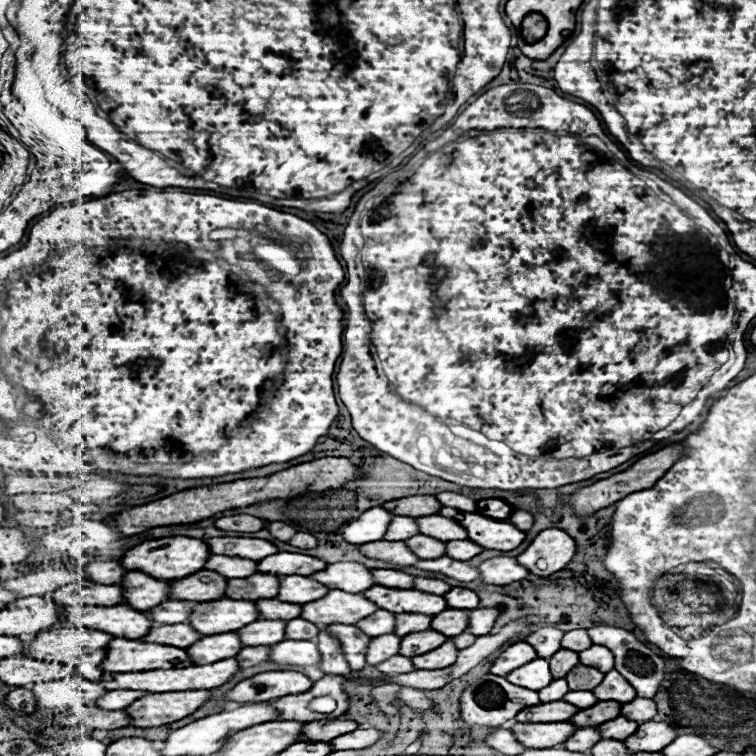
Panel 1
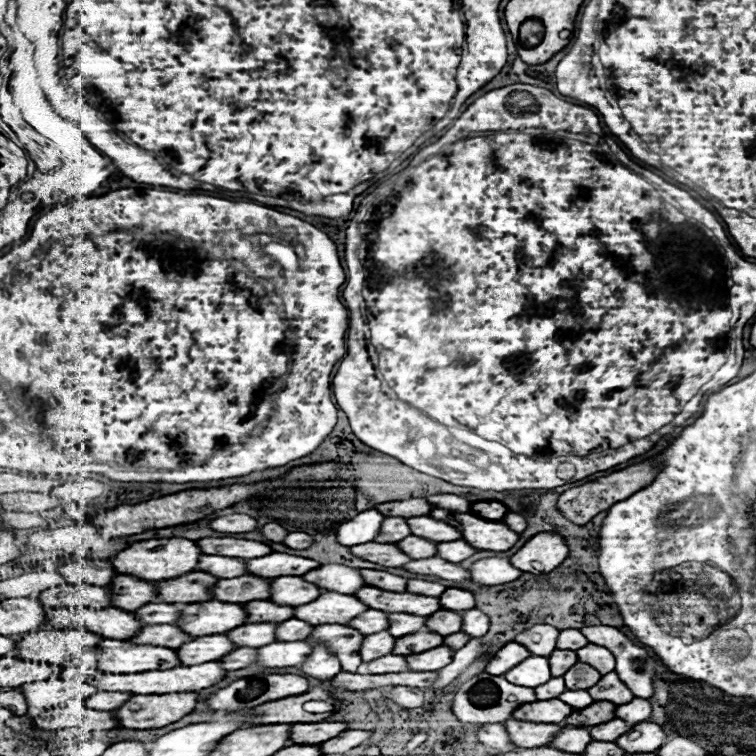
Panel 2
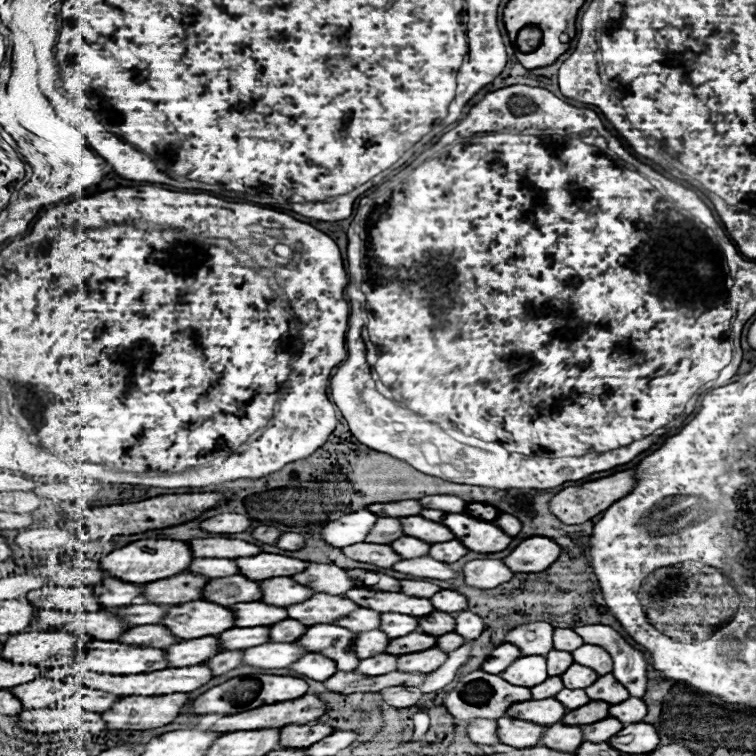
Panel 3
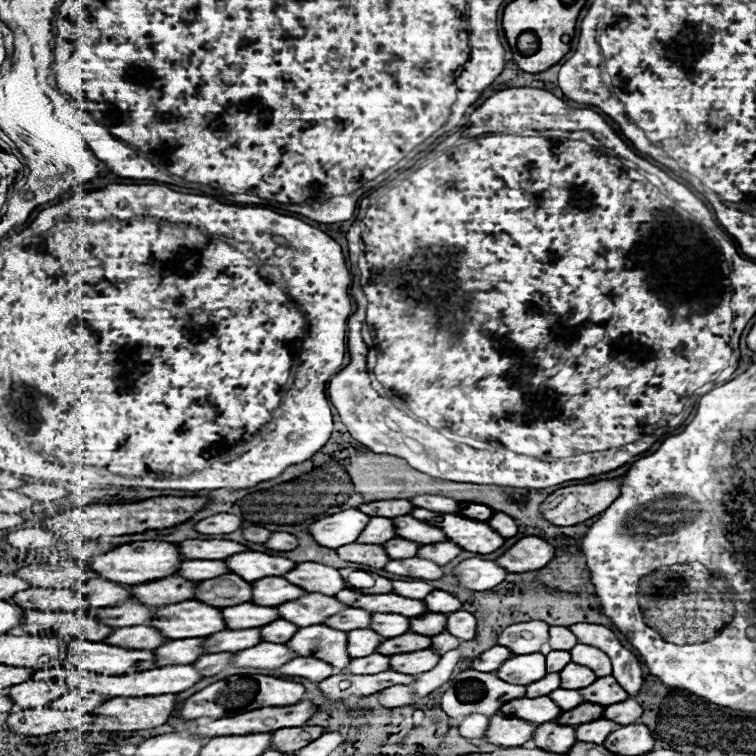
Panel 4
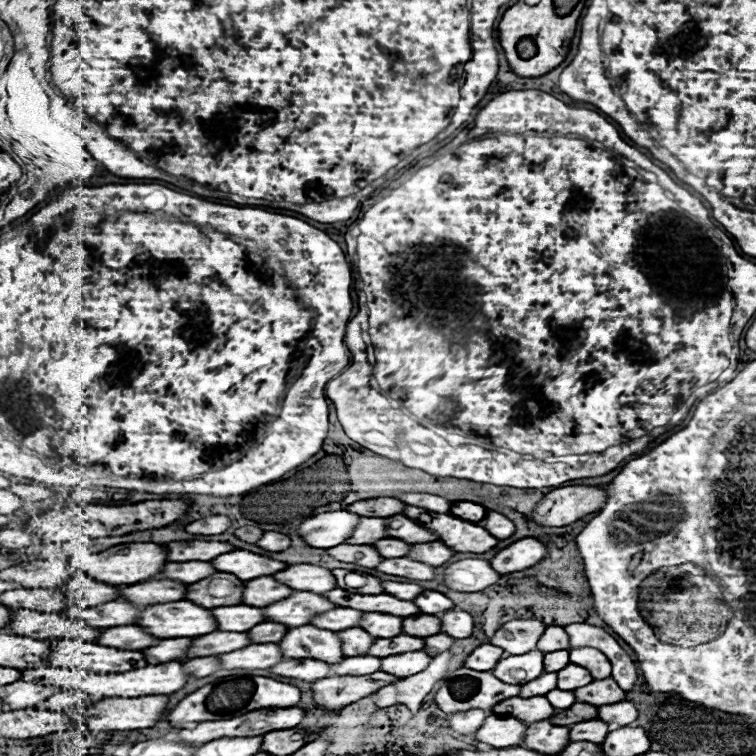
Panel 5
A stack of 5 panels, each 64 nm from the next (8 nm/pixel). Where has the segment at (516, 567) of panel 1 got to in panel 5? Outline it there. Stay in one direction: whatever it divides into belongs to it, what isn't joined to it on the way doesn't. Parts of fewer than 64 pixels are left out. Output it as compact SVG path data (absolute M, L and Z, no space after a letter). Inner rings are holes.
M480 558L458 560L446 568L444 576L446 586L458 592L480 592L502 578L502 574L498 574L488 560Z

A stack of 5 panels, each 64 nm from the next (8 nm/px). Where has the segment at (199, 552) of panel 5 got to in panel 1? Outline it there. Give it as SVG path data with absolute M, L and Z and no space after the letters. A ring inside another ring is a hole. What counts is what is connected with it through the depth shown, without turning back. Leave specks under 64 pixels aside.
M210 538L206 542L212 554L240 556L250 560L260 560L260 556L270 556L272 552L280 552L278 546L262 538Z

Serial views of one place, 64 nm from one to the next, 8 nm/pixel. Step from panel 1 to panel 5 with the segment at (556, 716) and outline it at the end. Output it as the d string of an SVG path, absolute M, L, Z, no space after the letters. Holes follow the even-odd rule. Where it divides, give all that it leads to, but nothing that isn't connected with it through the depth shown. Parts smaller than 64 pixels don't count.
M516 696L516 698L502 700L500 704L494 706L492 712L514 716L526 724L532 724L536 720L552 718L552 712L556 712L556 708L552 708L552 704L548 704L548 700L544 700L544 696L534 696L534 698Z

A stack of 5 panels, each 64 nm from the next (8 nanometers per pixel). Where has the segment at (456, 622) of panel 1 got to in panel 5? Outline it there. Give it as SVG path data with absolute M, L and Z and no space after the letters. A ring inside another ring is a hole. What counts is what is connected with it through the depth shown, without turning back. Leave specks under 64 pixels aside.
M416 614L416 616L408 616L404 618L404 632L410 636L434 636L440 632L440 618L434 614Z

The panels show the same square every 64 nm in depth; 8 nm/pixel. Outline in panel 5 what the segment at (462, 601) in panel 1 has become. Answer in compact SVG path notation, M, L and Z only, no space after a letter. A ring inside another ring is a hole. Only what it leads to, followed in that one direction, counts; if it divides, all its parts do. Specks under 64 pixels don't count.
M426 590L426 592L422 592L414 602L416 602L416 606L420 608L420 612L428 612L428 614L438 614L438 612L442 614L442 612L446 612L448 608L454 608L454 602L452 602L448 596L436 592L436 590Z

